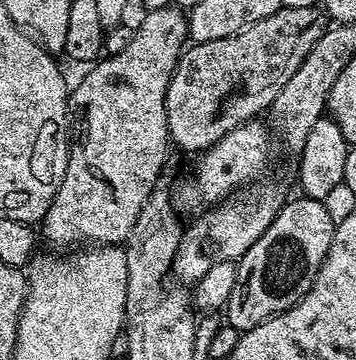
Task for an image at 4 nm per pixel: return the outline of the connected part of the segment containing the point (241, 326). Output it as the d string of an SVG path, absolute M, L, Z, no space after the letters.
M297 198L291 203L290 200L283 202L282 212L274 218L272 225L268 225L260 241L256 241L256 245L252 245L252 249L248 249L248 253L244 253L244 257L237 262L236 285L232 285L232 297L228 297L226 302L224 319L226 315L225 322L239 333L256 329L256 325L268 321L274 315L292 309L292 305L300 302L308 293L308 289L312 289L320 273L320 265L332 245L336 224L332 217L328 217L328 209L323 200Z

